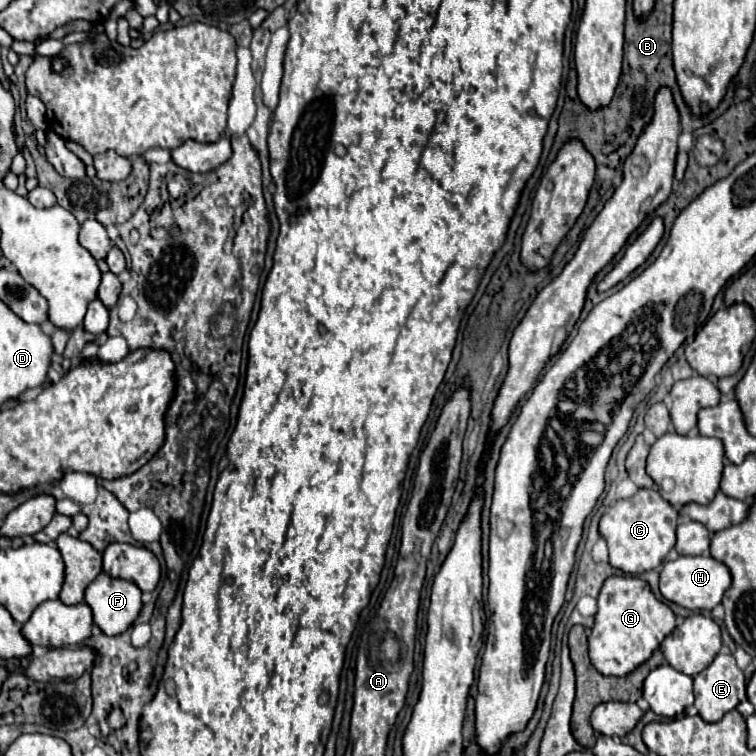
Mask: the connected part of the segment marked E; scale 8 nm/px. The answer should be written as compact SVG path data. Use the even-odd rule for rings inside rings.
M718 653L716 659L712 661L712 665L708 669L704 669L702 673L694 675L694 707L698 709L698 715L706 721L706 723L716 723L720 721L728 711L732 711L738 703L747 698L746 696L747 682L745 676L738 669L736 659L730 653Z

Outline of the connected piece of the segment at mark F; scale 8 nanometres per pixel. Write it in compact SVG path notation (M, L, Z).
M100 573L84 593L86 605L92 609L94 623L106 635L124 633L142 609L142 591L126 579L114 579Z

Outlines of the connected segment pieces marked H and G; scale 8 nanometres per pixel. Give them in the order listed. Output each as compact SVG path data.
M680 555L674 561L666 561L660 571L662 597L690 611L704 611L704 609L712 611L722 601L722 595L730 587L730 583L732 583L732 577L728 567L710 555L700 555L700 557Z
M608 577L598 595L598 611L594 617L590 643L590 661L602 675L624 677L638 665L648 661L666 635L676 627L672 609L658 601L650 585L638 577Z

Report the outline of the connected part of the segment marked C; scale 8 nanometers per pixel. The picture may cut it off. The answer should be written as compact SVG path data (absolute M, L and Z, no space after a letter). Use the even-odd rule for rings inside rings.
M638 489L636 495L630 499L616 501L600 519L600 535L606 539L608 553L610 553L610 565L630 573L640 575L644 571L656 569L668 551L676 543L676 523L678 523L678 511L660 497L654 489Z

